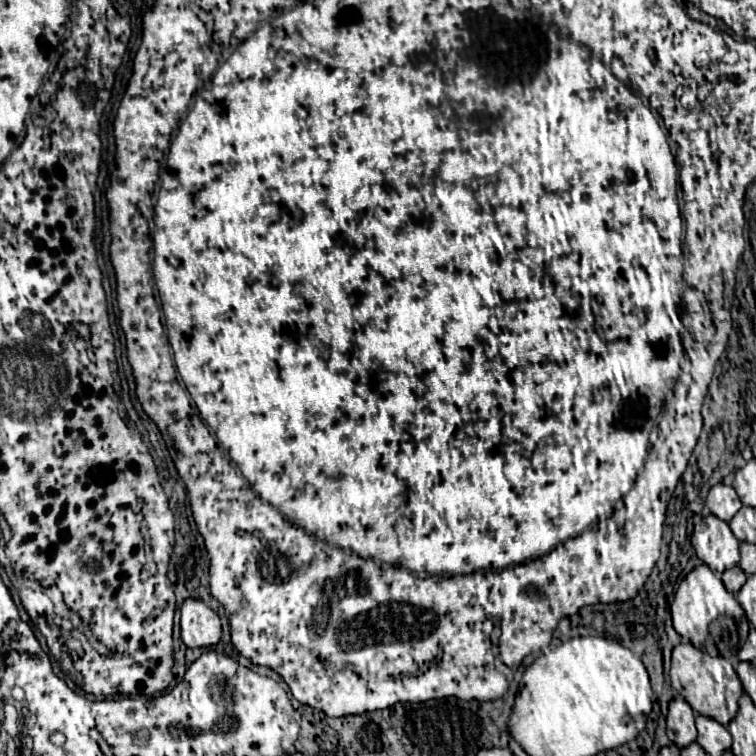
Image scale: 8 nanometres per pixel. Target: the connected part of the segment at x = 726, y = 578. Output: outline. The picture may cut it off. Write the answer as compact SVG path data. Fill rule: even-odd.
M733 566L733 568L729 568L729 570L723 572L721 580L723 580L723 584L727 584L727 590L729 590L731 594L737 594L739 588L745 584L747 574L745 574L739 566Z

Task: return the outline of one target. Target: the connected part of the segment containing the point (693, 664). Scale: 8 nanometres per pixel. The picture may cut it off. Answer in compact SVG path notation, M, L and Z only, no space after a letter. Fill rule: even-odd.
M681 642L673 648L671 684L697 714L713 718L723 726L729 724L739 710L737 700L743 694L743 687L733 665L721 656L713 657L697 650L691 642Z

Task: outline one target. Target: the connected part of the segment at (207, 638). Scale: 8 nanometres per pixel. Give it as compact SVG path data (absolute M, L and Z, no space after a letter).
M185 600L181 606L181 640L189 648L215 646L221 640L219 616L201 600Z

